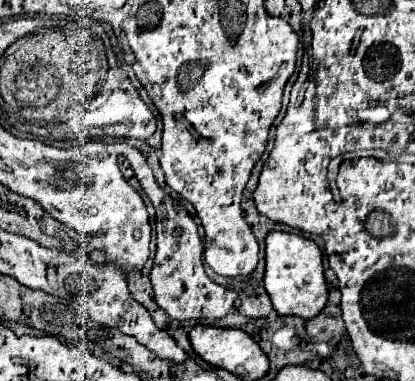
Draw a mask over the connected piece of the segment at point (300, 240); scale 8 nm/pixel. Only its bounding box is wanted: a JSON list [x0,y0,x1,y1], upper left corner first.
[265,232,329,318]

